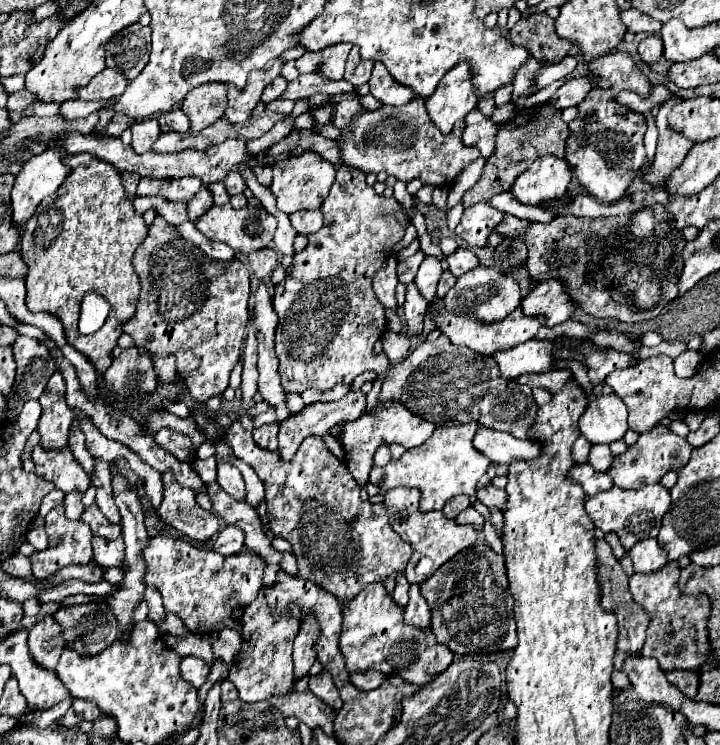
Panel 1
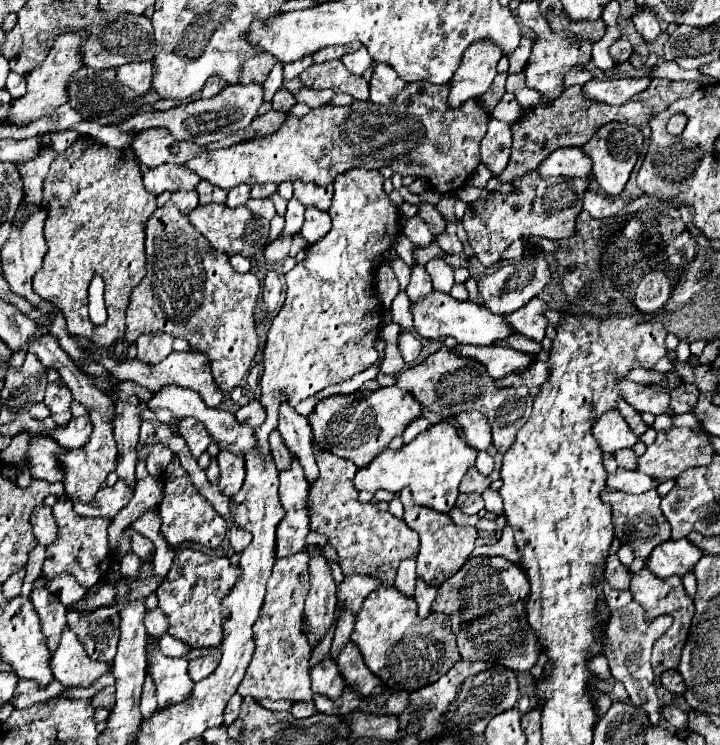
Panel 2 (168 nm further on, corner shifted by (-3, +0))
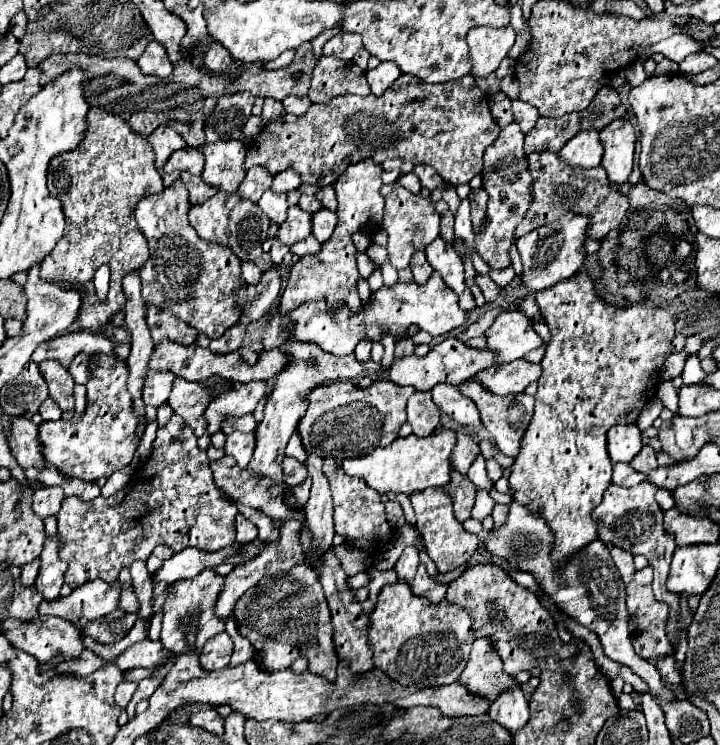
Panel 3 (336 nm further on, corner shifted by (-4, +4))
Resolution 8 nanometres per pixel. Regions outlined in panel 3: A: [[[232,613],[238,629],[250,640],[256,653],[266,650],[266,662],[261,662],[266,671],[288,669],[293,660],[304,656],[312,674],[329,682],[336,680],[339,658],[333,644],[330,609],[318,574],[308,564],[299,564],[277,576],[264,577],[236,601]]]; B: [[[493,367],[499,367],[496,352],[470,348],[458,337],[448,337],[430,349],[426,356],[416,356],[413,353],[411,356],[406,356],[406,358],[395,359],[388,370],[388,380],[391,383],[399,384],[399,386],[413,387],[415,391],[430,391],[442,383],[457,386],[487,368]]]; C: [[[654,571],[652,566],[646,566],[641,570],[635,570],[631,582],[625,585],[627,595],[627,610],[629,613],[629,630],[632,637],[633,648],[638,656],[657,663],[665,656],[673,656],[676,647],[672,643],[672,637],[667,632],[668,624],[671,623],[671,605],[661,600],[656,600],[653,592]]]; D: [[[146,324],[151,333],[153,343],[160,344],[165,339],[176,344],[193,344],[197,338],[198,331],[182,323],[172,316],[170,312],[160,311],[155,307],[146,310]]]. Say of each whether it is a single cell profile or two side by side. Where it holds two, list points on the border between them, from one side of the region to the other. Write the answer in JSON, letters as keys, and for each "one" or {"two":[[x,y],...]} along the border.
{"A":"one","B":"one","C":"one","D":"one"}

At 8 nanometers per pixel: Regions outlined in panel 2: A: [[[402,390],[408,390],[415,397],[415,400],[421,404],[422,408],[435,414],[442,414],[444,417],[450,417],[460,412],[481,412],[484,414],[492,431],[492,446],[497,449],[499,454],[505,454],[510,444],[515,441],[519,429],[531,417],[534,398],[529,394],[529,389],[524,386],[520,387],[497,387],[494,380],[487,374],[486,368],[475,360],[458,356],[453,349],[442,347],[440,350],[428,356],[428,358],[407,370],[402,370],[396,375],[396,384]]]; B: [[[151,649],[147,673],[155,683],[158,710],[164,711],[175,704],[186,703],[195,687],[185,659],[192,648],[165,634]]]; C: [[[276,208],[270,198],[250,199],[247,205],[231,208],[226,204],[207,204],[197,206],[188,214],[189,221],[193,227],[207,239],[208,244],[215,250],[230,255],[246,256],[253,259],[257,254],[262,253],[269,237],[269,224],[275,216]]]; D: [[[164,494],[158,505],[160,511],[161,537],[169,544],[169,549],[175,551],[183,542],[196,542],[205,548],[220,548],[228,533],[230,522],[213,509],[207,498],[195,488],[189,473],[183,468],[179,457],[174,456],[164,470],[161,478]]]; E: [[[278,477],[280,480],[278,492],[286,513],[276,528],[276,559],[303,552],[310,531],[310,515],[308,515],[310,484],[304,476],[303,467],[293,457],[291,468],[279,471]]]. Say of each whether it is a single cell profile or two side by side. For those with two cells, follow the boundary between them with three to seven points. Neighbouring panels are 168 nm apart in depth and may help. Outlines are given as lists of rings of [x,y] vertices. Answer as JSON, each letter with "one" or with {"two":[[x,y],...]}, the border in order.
{"A":"one","B":{"two":[[158,644],[158,649],[165,655],[184,657]]},"C":{"two":[[245,205],[257,213],[269,220]]},"D":"one","E":"one"}

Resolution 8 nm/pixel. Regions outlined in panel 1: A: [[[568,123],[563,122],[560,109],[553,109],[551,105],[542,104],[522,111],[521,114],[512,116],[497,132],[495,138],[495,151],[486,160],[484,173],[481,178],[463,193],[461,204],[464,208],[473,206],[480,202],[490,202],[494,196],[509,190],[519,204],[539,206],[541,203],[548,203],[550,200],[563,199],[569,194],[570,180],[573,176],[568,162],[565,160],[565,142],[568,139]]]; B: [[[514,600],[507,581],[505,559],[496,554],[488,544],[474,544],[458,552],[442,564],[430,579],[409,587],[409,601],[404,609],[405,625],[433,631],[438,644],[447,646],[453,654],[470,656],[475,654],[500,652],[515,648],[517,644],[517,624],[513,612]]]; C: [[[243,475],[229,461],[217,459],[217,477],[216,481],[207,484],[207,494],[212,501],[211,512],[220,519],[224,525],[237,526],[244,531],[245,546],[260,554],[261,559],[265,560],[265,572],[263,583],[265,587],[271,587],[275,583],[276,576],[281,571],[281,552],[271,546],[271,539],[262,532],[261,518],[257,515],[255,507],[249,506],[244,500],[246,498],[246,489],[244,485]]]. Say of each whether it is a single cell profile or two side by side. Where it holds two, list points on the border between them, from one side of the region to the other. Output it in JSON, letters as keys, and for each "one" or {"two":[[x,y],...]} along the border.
{"A":{"two":[[564,159],[550,154],[538,157],[511,183],[509,190]]},"B":{"two":[[419,584],[419,593],[429,608],[431,628]]},"C":{"two":[[214,481],[234,499],[243,501]]}}

